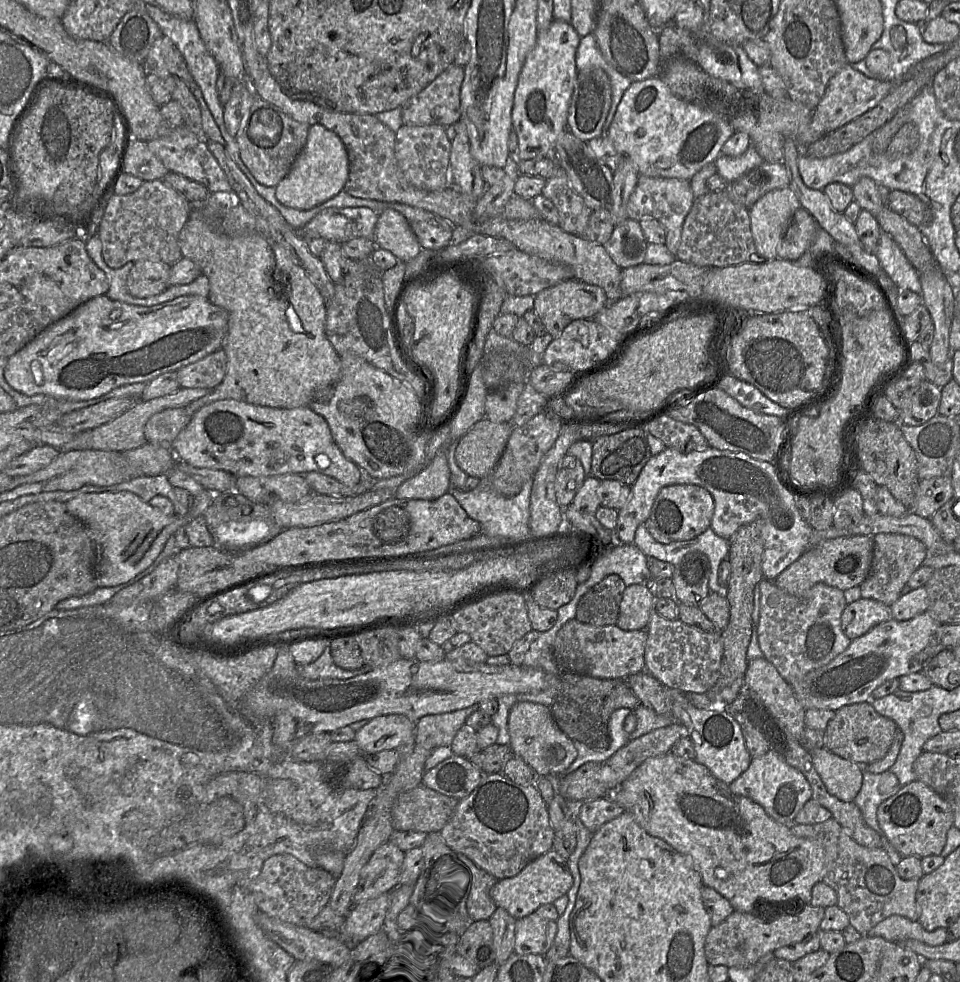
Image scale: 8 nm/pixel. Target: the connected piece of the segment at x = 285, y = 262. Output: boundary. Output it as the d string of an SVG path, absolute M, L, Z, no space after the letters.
M210 193L209 197L200 204L193 204L194 208L190 217L179 233L178 244L183 257L192 260L200 267L202 274L208 277L210 284L209 300L227 311L228 326L225 341L222 346L227 356L227 372L223 381L218 386L210 389L205 396L190 403L187 406L187 411L190 415L194 415L201 407L223 399L233 399L273 408L293 409L308 406L315 395L333 385L339 379L341 373L341 357L336 352L325 333L327 311L325 301L305 270L297 263L290 252L275 240L260 234L232 237L221 232L216 226L216 219L221 215L221 211L225 206L203 206L207 203L211 195L213 195L213 193Z

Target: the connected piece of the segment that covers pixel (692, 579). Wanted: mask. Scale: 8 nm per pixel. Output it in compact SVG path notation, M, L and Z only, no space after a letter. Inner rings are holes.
M698 551L686 554L672 576L677 602L700 606L710 594L709 576L710 563L705 554Z

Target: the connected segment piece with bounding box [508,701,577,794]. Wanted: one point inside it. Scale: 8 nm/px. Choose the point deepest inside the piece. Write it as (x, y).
(534, 736)

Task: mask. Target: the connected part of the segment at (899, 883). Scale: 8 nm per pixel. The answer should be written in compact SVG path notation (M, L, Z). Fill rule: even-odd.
M834 819L818 824L790 825L792 833L800 838L818 841L825 853L825 872L822 882L833 888L839 906L849 918L850 925L860 934L867 935L878 923L890 916L919 920L916 892L919 880L902 879L886 850L859 845Z

